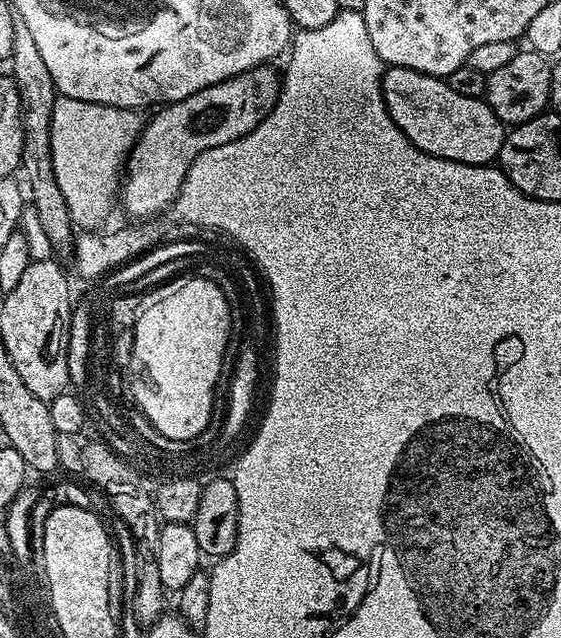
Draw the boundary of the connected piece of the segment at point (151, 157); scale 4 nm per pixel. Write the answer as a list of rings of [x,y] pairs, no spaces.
[[[272,64],[255,66],[251,71],[243,71],[223,83],[215,83],[211,87],[203,87],[203,91],[195,91],[182,101],[174,101],[158,108],[153,118],[148,118],[142,128],[140,137],[133,145],[127,159],[127,168],[123,173],[123,205],[133,219],[149,219],[155,213],[165,210],[172,204],[181,190],[183,179],[187,175],[189,165],[203,151],[211,147],[219,147],[223,143],[231,143],[243,135],[247,135],[275,107],[281,94],[282,74],[273,70]]]

